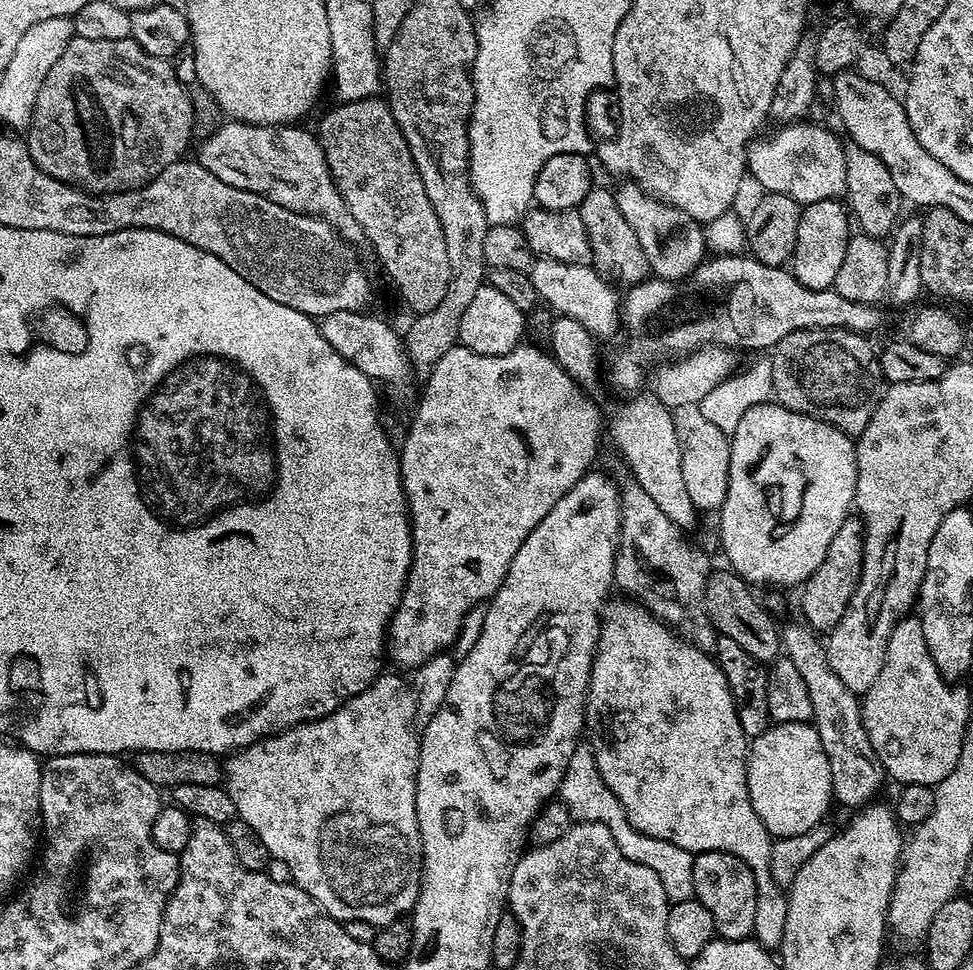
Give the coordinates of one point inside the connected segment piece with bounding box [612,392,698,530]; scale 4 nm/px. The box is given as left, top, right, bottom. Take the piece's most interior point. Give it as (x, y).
(644, 431)

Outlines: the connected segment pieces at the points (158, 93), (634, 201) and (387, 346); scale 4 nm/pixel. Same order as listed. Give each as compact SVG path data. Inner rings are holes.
M73 35L58 62L50 66L50 74L46 74L34 102L32 121L26 129L26 147L34 166L50 174L50 178L103 194L140 188L162 174L166 166L177 164L187 153L188 143L193 143L195 120L189 89L184 89L170 65L168 60L146 54L130 38L105 42Z
M624 182L621 188L615 189L618 210L622 210L622 218L626 218L626 223L632 227L634 234L638 234L638 242L642 245L642 250L648 259L648 266L653 277L662 280L683 280L686 276L691 276L694 269L706 260L706 245L704 243L704 229L701 221L690 218L678 206L670 206L661 200L655 200L648 193L644 192L634 183Z
M338 310L334 314L323 317L319 321L322 334L326 338L326 342L330 342L330 346L334 346L334 350L338 350L338 354L342 354L342 358L346 358L346 362L350 362L354 366L358 366L358 370L362 370L362 374L369 376L373 382L381 382L392 384L396 389L396 396L400 400L404 400L411 394L412 388L408 383L414 380L412 364L408 361L408 353L404 351L404 342L401 333L395 332L390 325L384 320L379 320L376 316L367 316L367 311L361 310Z

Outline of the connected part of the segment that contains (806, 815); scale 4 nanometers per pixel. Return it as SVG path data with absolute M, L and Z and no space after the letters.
M780 723L769 725L761 735L753 737L749 745L747 764L747 790L750 791L750 802L758 814L767 832L773 839L784 839L796 834L804 834L823 823L834 797L832 795L833 779L830 775L830 762L822 740L815 725L811 723Z

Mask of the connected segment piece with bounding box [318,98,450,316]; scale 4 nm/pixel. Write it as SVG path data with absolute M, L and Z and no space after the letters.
M387 99L346 101L335 106L321 118L318 127L326 166L405 306L416 316L426 314L446 298L450 257L446 255L442 222L430 206L410 146L406 146L406 138L394 122Z

